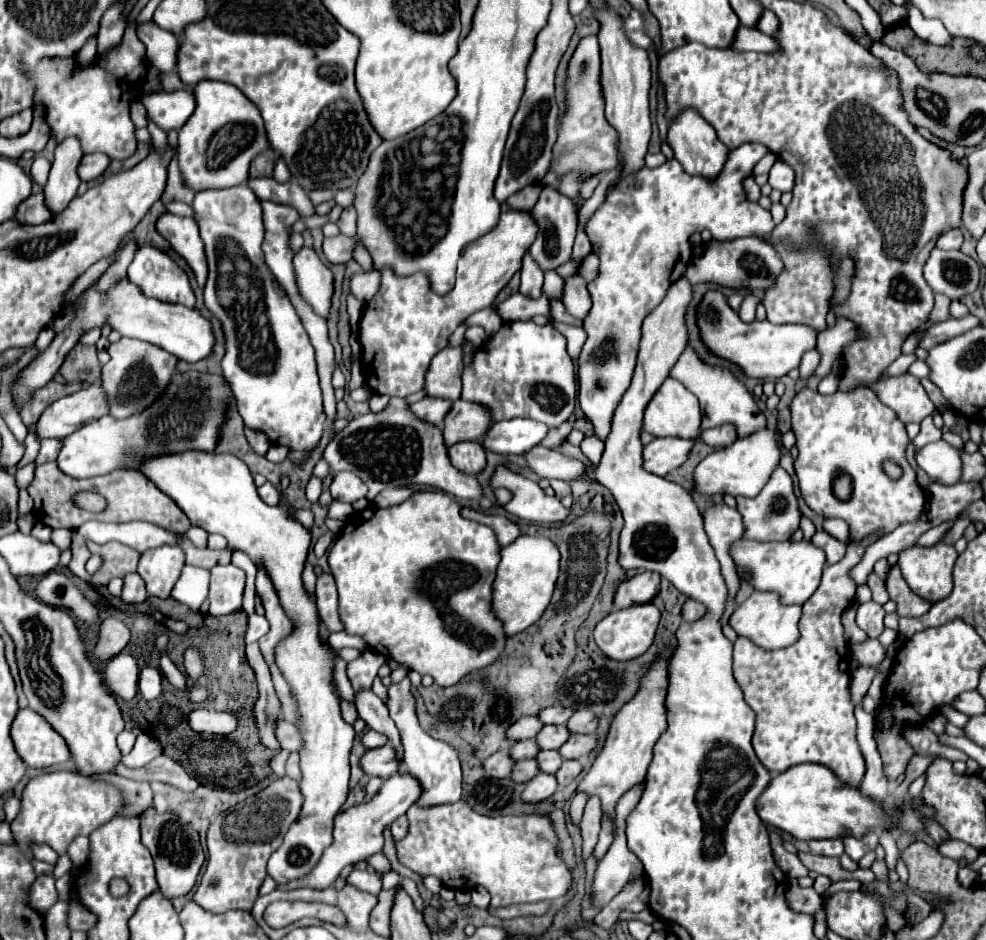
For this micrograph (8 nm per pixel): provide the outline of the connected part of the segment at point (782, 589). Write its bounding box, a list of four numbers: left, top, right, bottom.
[729,539,825,605]

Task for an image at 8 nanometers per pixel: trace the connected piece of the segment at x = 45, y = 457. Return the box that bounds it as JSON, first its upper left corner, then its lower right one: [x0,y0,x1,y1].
[35,439,63,465]

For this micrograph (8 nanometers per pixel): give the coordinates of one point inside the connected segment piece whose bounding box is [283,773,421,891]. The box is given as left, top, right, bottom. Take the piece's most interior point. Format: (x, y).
(357, 835)

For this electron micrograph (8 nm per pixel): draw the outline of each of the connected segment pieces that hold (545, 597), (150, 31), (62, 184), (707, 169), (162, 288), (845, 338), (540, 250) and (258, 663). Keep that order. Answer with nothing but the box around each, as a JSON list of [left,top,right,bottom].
[[491,535,559,635],[133,22,179,73],[45,139,83,217],[667,109,729,177],[129,247,195,307],[813,319,861,379],[529,189,577,271],[247,643,281,751]]

